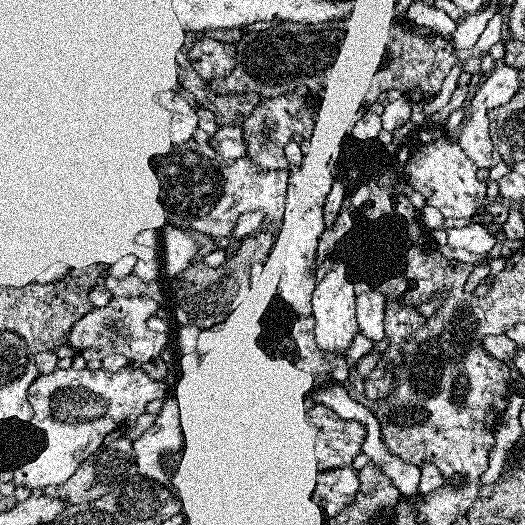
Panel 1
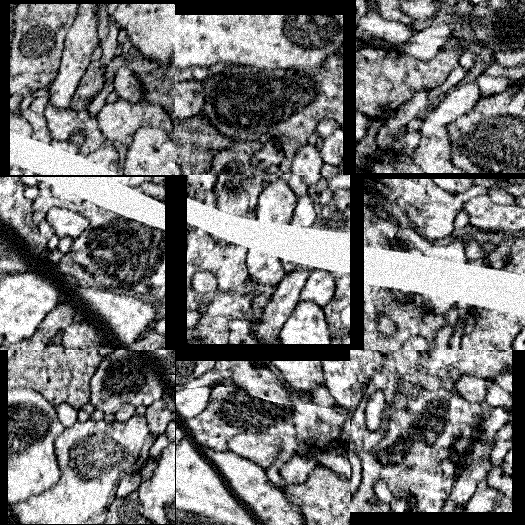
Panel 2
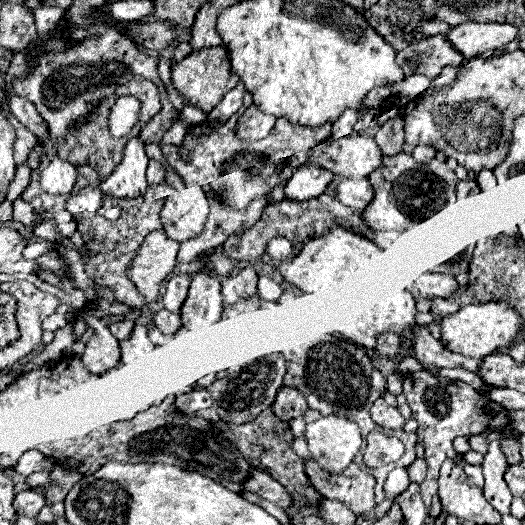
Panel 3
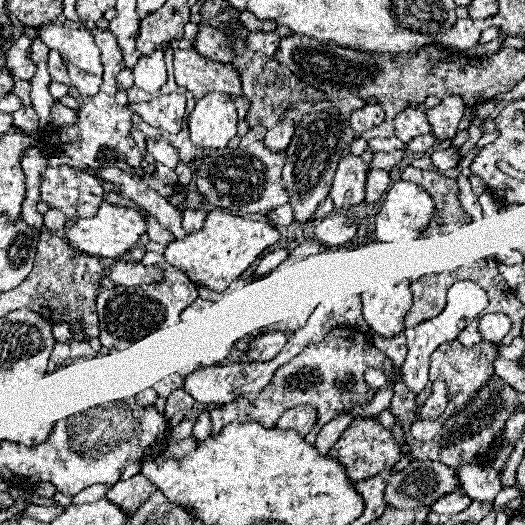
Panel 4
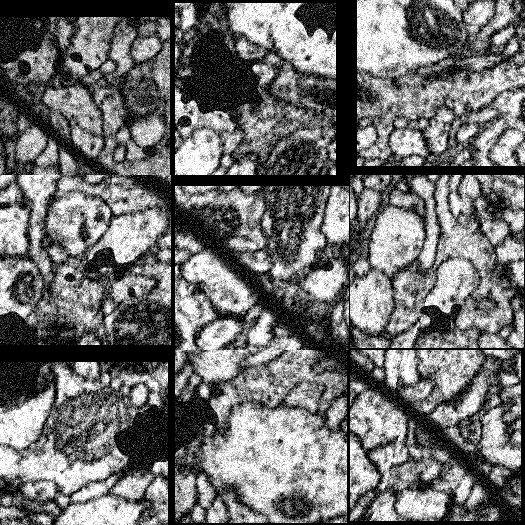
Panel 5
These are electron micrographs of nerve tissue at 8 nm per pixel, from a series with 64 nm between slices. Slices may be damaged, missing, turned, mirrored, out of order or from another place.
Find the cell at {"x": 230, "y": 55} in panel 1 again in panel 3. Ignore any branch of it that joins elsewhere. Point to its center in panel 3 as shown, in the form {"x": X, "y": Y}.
{"x": 265, "y": 485}

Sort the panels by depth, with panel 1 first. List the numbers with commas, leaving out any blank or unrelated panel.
1, 2, 3, 4, 5

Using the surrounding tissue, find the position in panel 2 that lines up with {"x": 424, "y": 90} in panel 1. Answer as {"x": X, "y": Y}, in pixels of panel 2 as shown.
{"x": 378, "y": 105}

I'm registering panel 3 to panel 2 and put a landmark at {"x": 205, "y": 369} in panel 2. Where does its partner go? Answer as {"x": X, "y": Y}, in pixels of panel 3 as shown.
{"x": 265, "y": 205}

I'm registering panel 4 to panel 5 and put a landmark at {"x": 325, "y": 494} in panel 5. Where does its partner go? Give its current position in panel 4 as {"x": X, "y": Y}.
{"x": 313, "y": 521}

